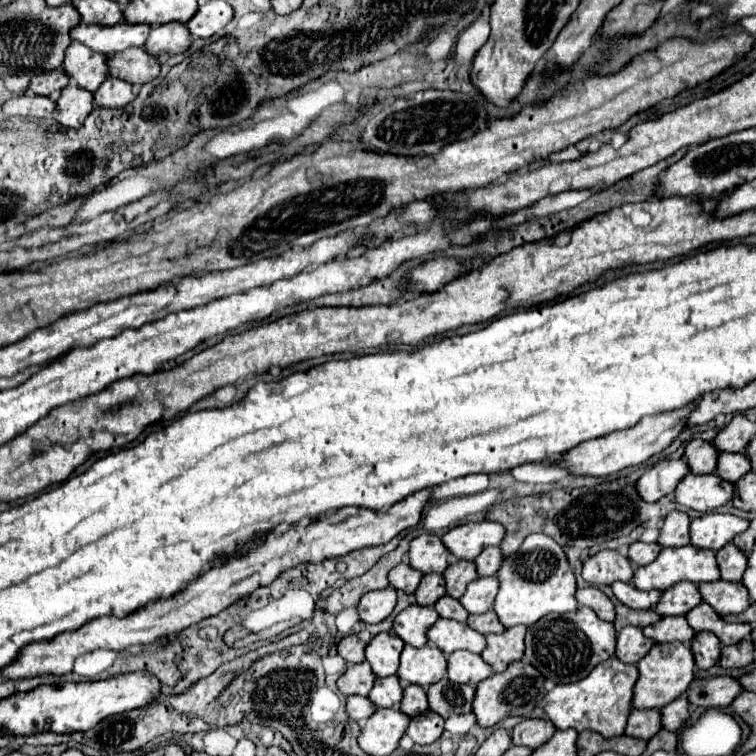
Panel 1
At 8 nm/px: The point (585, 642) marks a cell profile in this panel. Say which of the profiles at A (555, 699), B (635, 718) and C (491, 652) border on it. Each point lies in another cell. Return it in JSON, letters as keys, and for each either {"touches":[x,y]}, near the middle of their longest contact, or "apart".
{"A":{"touches":[587,674]},"B":"apart","C":{"touches":[524,642]}}

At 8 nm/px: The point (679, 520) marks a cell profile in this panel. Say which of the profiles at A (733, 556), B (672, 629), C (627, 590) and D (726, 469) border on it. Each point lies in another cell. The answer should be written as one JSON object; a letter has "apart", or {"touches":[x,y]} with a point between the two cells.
{"A":"apart","B":"apart","C":"apart","D":"apart"}

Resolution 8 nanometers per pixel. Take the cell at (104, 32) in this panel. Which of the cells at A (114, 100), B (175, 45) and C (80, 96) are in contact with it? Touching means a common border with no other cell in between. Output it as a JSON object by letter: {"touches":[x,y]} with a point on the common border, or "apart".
{"A":"apart","B":{"touches":[147,36]},"C":"apart"}

